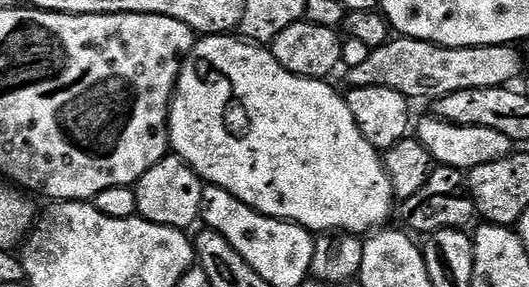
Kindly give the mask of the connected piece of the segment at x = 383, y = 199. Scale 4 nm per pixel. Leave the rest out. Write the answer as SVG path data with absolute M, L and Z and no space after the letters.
M227 34L224 36L203 36L201 39L195 43L194 49L190 51L190 55L182 61L182 69L178 75L178 81L176 82L176 90L174 91L174 97L170 103L170 146L173 155L181 158L187 164L193 172L195 172L198 177L201 178L203 182L207 185L223 188L228 190L228 194L232 194L236 198L240 198L240 202L244 202L249 206L249 208L255 208L260 214L265 216L271 216L277 220L291 220L294 224L298 224L302 228L307 228L311 234L370 234L375 230L381 229L383 225L387 223L386 219L390 216L390 211L393 210L394 204L396 205L396 197L394 191L392 190L392 182L388 178L386 173L386 165L384 163L383 157L380 155L377 148L373 148L369 142L364 138L364 134L360 134L360 126L356 126L356 118L352 118L352 110L348 110L346 105L345 95L340 91L337 92L336 89L330 85L330 82L326 80L309 80L306 76L297 76L292 74L288 70L284 70L284 66L280 66L280 62L276 62L276 58L271 54L269 47L263 46L261 44L249 43L237 35Z

